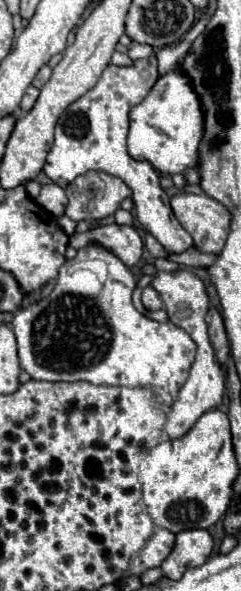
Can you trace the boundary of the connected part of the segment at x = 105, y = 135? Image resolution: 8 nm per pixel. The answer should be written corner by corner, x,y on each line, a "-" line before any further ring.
149,56
143,60
135,60
129,68
107,66
95,88
83,94
77,102
73,102
59,118
55,126
55,144
49,150
47,164
43,172
49,180
65,188
79,174
89,170
109,172
111,176
121,176
125,184
133,190
133,204
137,212
137,220
151,232
157,242
169,252
183,252
191,248
191,236
183,230
179,220
175,218
169,198
159,184
157,172
149,166
149,162
137,162
127,154
127,134
129,134
129,112
141,104
141,100
149,94
153,84
157,82
157,58

